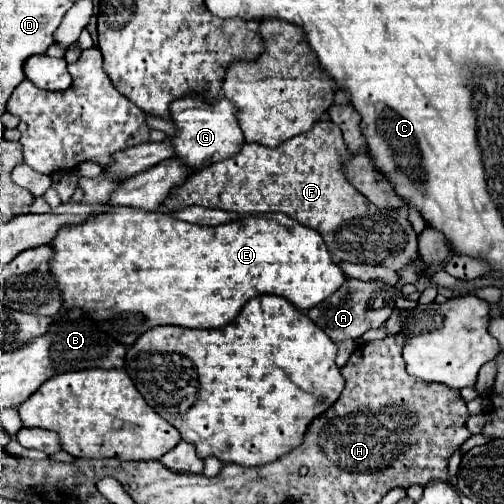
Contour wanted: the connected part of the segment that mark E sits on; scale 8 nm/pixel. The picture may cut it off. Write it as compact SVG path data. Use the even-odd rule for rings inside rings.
M114 207L110 213L94 215L84 225L62 229L52 245L56 245L52 277L60 287L64 309L82 309L110 339L128 347L136 343L144 331L158 325L190 329L226 327L254 295L278 295L300 311L308 311L346 281L346 275L332 261L320 233L282 213L250 215L234 223L202 227L158 211L148 213L134 207Z

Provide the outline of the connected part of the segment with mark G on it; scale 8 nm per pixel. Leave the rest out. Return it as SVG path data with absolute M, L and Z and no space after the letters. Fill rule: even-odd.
M182 97L170 105L170 111L176 125L176 137L172 137L176 157L194 171L204 167L204 163L208 161L216 163L220 159L230 159L246 143L236 119L238 107L228 99L218 99L214 105L210 105L202 103L202 99L196 97Z

